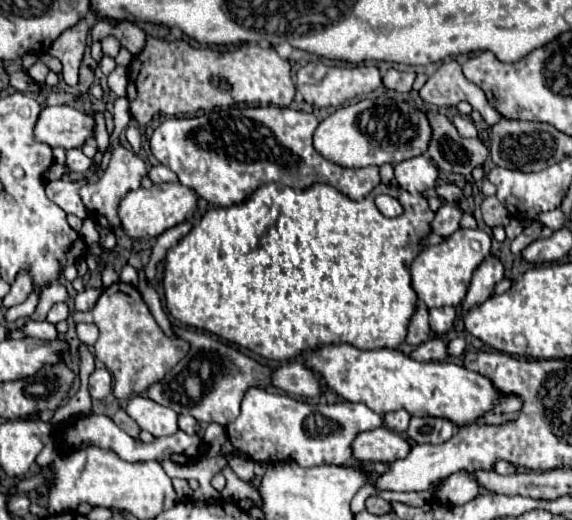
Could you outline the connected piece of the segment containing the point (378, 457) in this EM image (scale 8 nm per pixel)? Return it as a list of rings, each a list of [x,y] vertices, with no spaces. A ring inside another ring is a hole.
[[[387,426],[359,432],[351,444],[353,460],[359,462],[393,462],[397,458],[405,458],[409,454],[409,442],[387,430]]]

